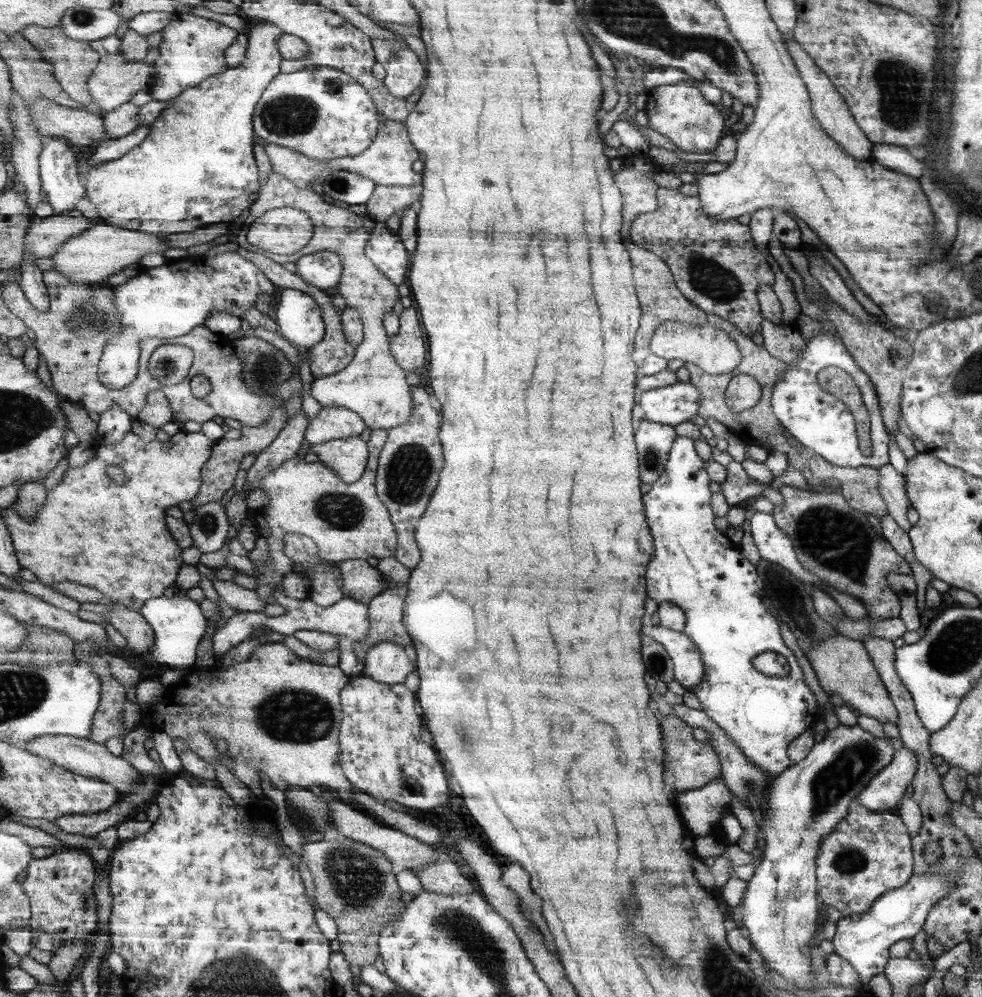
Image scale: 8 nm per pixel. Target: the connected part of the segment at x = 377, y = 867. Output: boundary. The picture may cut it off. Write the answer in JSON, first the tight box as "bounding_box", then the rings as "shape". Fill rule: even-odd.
{"bounding_box":[303,838,407,968],"shape":[[[323,838],[321,842],[307,842],[303,846],[303,864],[309,868],[311,876],[313,876],[313,884],[315,884],[315,898],[319,902],[319,906],[335,920],[337,928],[339,928],[339,944],[341,944],[341,952],[347,956],[347,960],[359,968],[363,966],[371,966],[379,956],[381,956],[381,934],[383,930],[399,918],[399,914],[403,914],[407,910],[407,904],[401,900],[403,898],[403,890],[397,884],[397,872],[395,872],[395,864],[391,862],[391,858],[387,858],[385,852],[367,846],[363,842],[351,840],[351,838]]]}

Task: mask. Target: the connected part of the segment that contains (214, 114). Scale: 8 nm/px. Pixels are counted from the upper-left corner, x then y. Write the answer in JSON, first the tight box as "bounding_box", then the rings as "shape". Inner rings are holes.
{"bounding_box":[79,22,285,236],"shape":[[[261,22],[251,28],[247,34],[249,52],[243,66],[239,70],[229,68],[201,86],[183,92],[181,98],[175,98],[159,120],[151,124],[149,138],[125,158],[99,166],[89,166],[87,162],[87,168],[79,160],[79,172],[87,178],[87,196],[91,204],[97,206],[99,218],[105,224],[147,234],[173,236],[215,224],[237,224],[247,218],[263,190],[261,170],[255,158],[255,146],[259,144],[259,138],[255,136],[255,110],[271,82],[281,74],[283,52],[279,40],[283,34],[285,30],[273,22]]]}

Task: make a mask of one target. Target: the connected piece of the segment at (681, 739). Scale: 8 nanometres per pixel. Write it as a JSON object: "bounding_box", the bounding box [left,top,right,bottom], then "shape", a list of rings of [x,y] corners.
{"bounding_box":[663,716,721,794],"shape":[[[665,716],[663,734],[665,734],[665,750],[669,752],[669,762],[671,762],[669,768],[673,770],[673,776],[675,776],[677,794],[707,788],[711,782],[721,778],[721,774],[719,774],[719,758],[715,754],[715,748],[711,744],[707,744],[707,742],[695,740],[691,724],[687,724],[679,716],[675,716],[675,718]]]}

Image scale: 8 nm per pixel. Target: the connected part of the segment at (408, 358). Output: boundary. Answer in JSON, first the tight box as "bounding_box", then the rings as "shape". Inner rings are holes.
{"bounding_box":[391,308,429,372],"shape":[[[403,308],[401,332],[391,338],[391,352],[407,372],[417,372],[427,364],[429,338],[417,308]]]}

